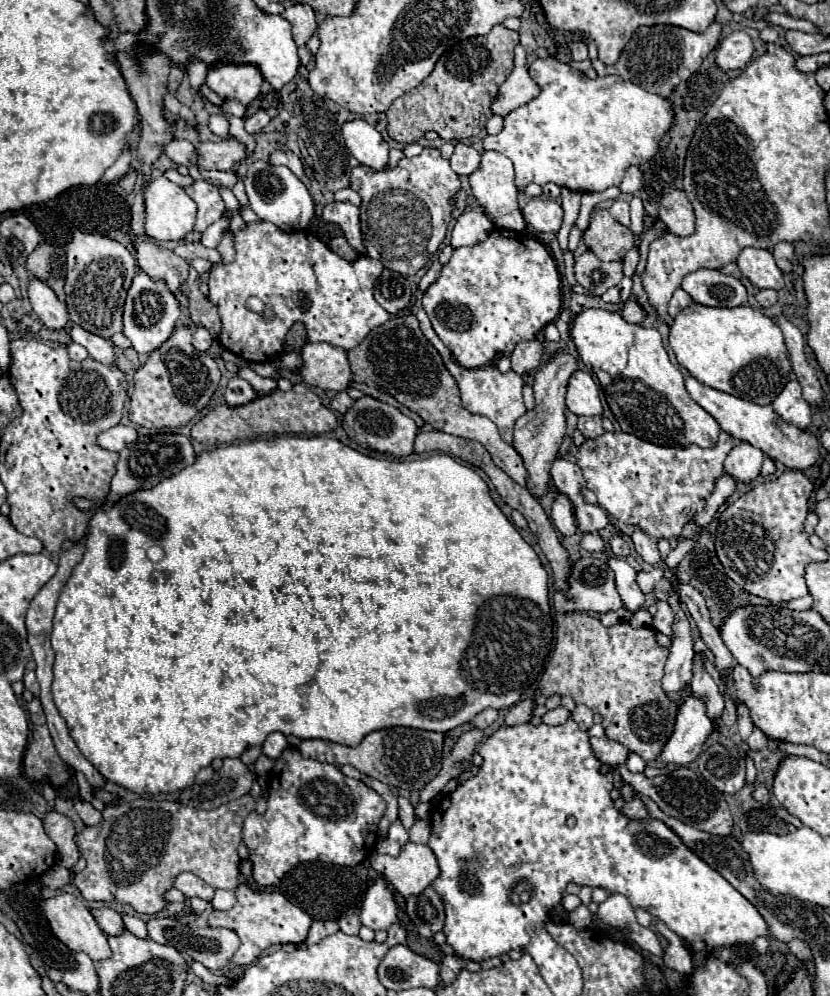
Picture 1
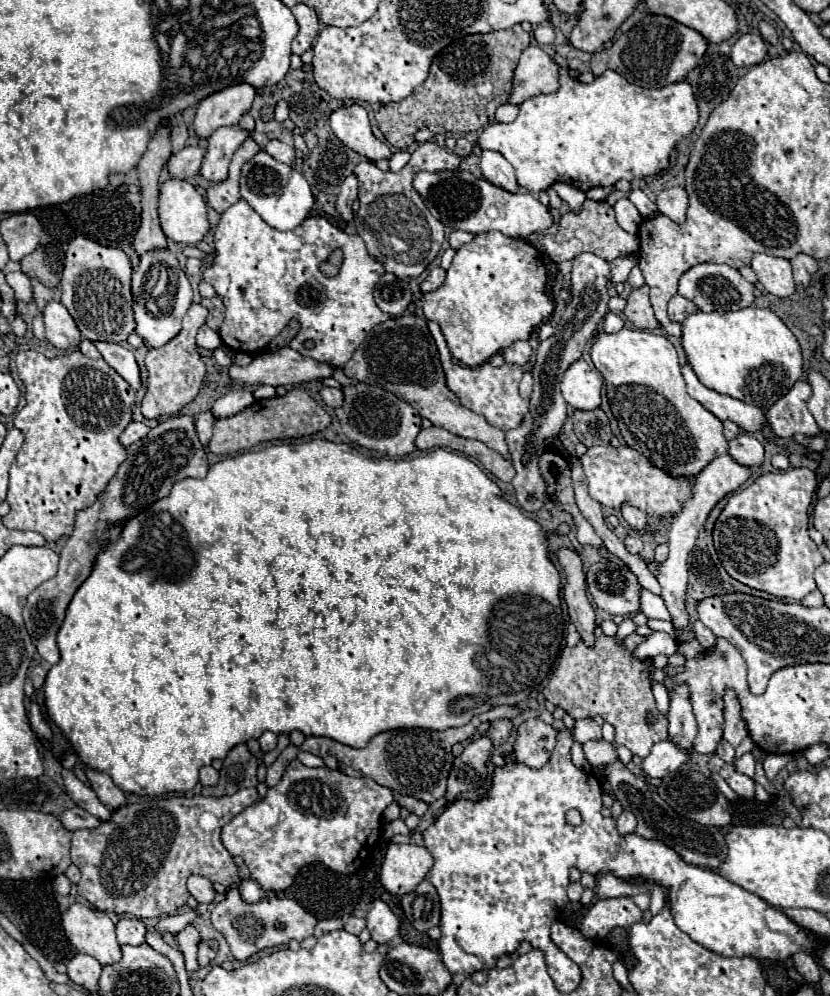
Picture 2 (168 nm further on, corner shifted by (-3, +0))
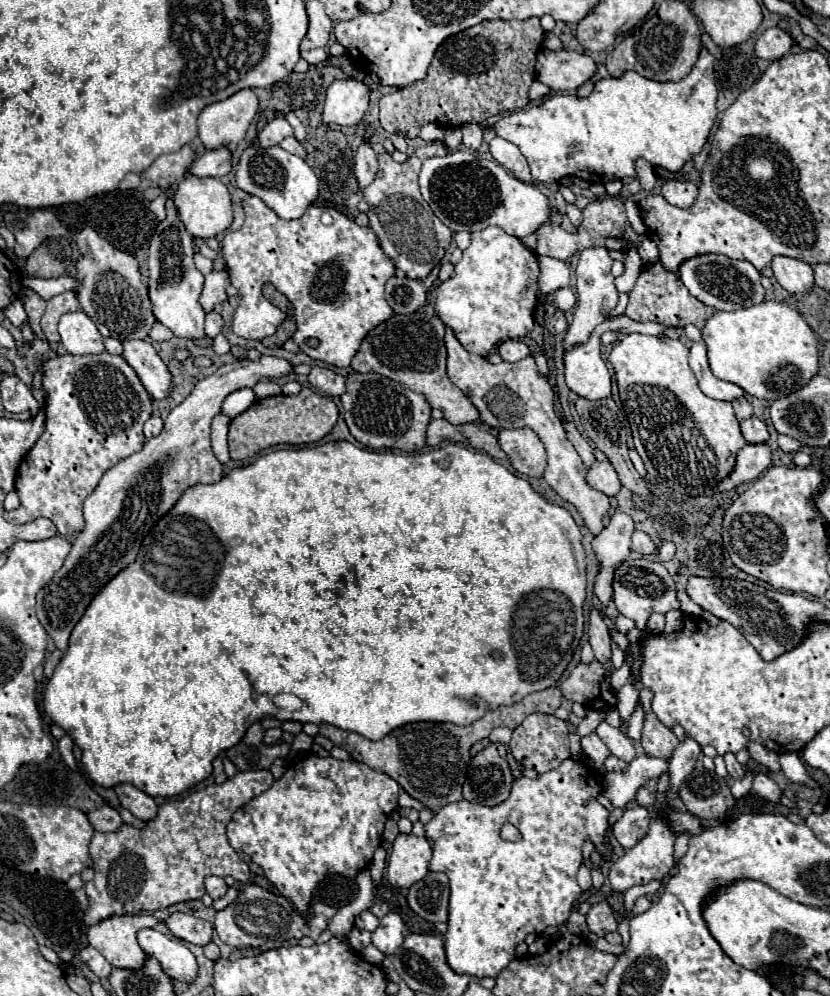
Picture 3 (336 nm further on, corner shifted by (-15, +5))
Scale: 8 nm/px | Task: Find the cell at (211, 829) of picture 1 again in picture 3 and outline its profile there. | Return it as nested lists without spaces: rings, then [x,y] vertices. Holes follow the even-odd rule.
[[[244,770],[224,784],[212,784],[196,790],[186,798],[164,802],[158,818],[150,820],[144,830],[124,824],[116,832],[96,832],[90,842],[94,860],[94,880],[86,884],[90,908],[84,916],[88,926],[120,914],[154,912],[176,902],[200,900],[204,878],[210,874],[232,876],[238,882],[250,878],[250,868],[228,844],[226,824],[240,806],[258,796],[274,782],[270,770]],[[132,856],[138,866],[132,866]]]

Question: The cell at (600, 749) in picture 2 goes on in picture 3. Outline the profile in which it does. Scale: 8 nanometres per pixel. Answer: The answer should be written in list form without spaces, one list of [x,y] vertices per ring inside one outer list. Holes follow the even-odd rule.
[[[592,732],[592,734],[588,734],[588,736],[582,736],[580,744],[582,744],[582,750],[588,754],[588,758],[594,762],[596,770],[604,772],[604,770],[600,768],[600,764],[604,764],[604,760],[610,756],[610,750],[608,750],[606,744],[598,738],[598,734]]]

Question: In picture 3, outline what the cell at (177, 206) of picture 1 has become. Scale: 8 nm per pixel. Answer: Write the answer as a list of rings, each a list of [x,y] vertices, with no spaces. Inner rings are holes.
[[[186,176],[174,194],[174,204],[178,208],[178,214],[186,226],[186,230],[194,238],[214,238],[222,232],[226,232],[232,224],[232,200],[228,188],[218,178],[196,178]]]

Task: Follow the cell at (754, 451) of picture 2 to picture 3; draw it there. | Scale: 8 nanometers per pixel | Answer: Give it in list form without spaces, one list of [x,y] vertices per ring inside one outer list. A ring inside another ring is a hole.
[[[756,416],[742,420],[742,422],[740,422],[740,428],[742,428],[742,436],[746,438],[746,442],[750,442],[750,444],[762,444],[762,442],[768,442],[768,430],[766,430],[766,424],[764,424],[762,420],[758,420]]]

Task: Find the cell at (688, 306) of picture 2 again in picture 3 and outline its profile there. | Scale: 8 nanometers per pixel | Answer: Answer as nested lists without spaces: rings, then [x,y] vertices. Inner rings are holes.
[[[660,262],[644,266],[644,270],[640,272],[636,286],[628,292],[628,306],[626,306],[626,316],[632,320],[640,320],[640,322],[662,322],[668,326],[676,326],[676,328],[684,328],[686,324],[694,324],[696,328],[704,328],[706,320],[716,312],[714,308],[700,304],[700,300],[696,300],[682,284],[682,280],[666,270]]]

